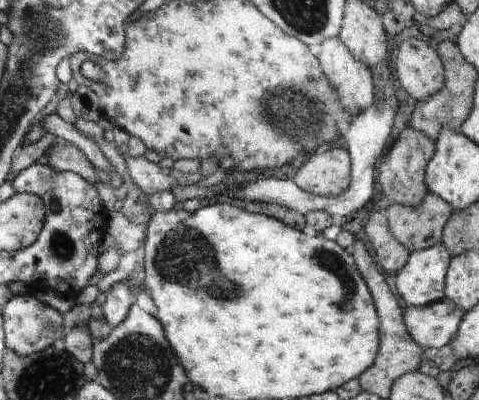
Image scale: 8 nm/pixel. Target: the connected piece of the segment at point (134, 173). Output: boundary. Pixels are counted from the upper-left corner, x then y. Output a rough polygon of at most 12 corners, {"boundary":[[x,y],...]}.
{"boundary":[[144,155],[125,158],[129,176],[148,197],[171,191],[177,182],[172,169]]}

